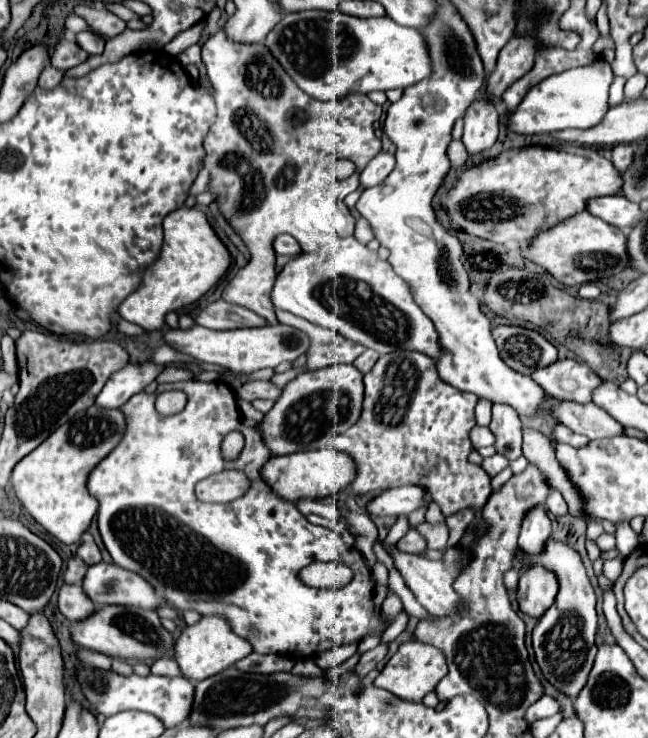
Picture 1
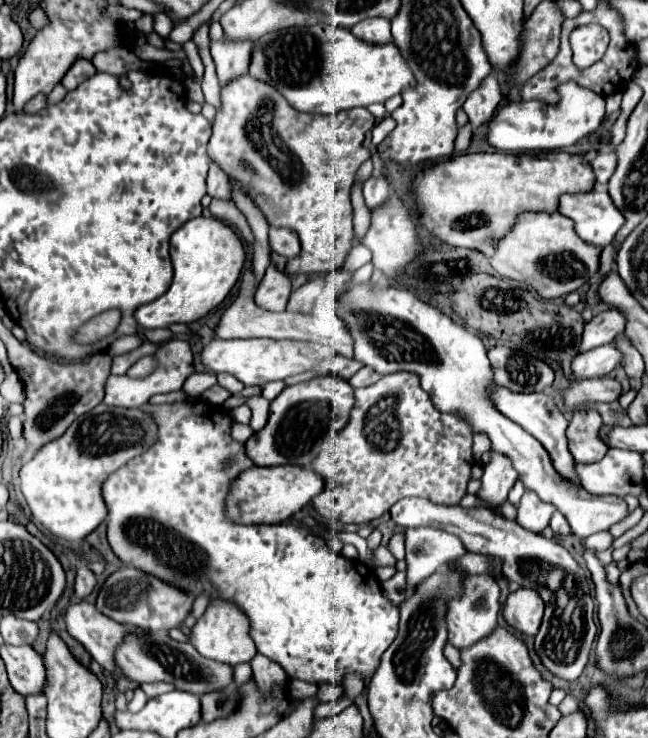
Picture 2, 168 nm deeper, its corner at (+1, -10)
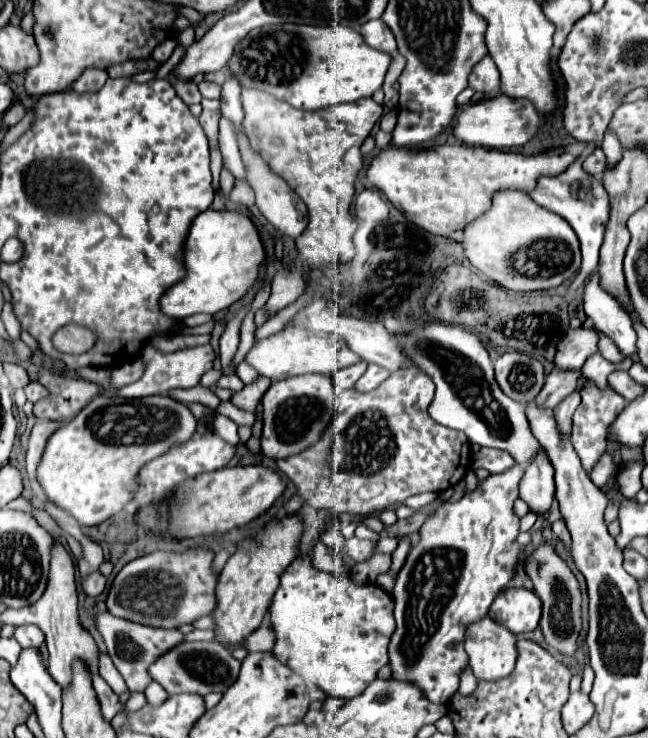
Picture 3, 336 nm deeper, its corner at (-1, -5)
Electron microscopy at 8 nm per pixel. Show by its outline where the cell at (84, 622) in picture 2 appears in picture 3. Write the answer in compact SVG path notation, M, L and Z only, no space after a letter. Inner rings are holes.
M108 612L98 614L96 626L98 626L98 630L100 630L100 634L106 642L106 648L108 648L108 654L110 654L114 666L118 668L126 686L132 692L144 692L146 686L152 682L152 678L148 674L150 664L156 662L156 658L160 658L166 650L172 650L174 646L184 642L184 634L180 630L164 630L164 628L142 626L142 624L134 624L134 622L124 620L124 618L116 618Z

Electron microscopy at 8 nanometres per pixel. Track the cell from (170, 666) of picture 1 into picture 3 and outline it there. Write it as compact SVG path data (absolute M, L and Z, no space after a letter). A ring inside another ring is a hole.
M152 682L152 684L144 690L144 694L146 694L146 698L148 698L148 704L152 704L152 706L160 706L160 704L168 698L166 690L164 690L158 682Z

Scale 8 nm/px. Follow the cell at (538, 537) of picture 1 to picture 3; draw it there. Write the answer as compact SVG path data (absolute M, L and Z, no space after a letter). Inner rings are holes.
M540 450L526 466L520 480L520 498L532 512L546 512L554 500L554 466L544 450Z

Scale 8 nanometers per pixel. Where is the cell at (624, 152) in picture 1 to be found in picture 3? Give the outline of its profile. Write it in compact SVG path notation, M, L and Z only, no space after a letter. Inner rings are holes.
M596 148L594 152L590 152L586 158L584 158L584 170L592 176L600 176L604 170L606 170L606 156L600 148Z

